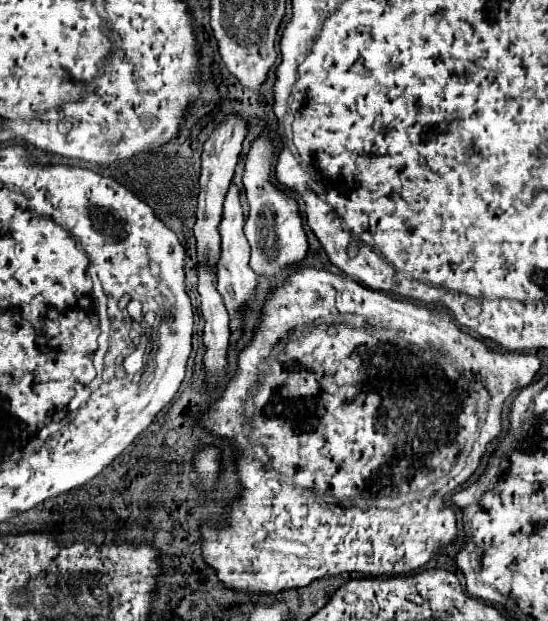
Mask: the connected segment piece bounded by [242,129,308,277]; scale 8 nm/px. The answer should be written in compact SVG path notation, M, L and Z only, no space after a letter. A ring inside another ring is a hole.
M266 129L256 137L252 143L248 157L246 157L246 173L244 173L244 189L246 189L246 199L250 205L250 213L244 225L246 239L252 247L252 259L250 267L264 277L274 277L280 271L292 267L294 263L302 261L308 243L306 243L306 233L302 229L302 217L296 199L292 199L288 193L280 191L272 181L270 181L270 165L272 157L276 151L276 143L272 137L266 133Z

